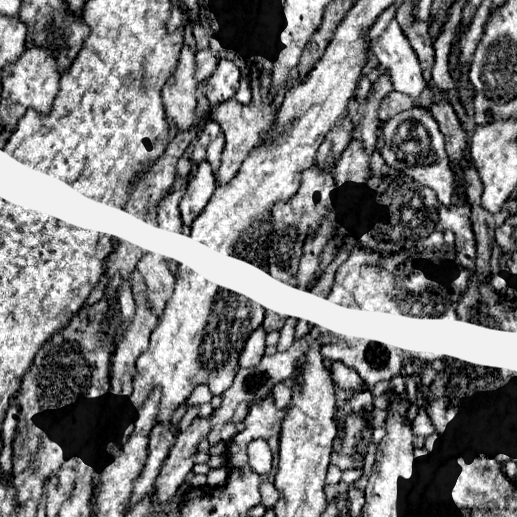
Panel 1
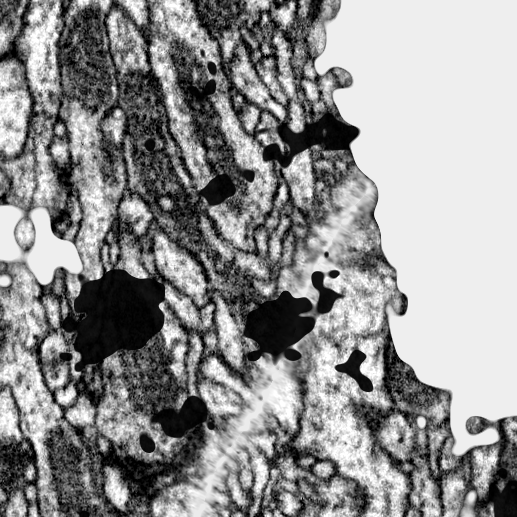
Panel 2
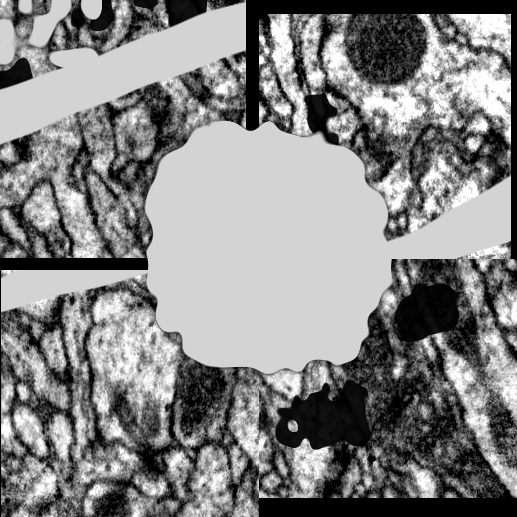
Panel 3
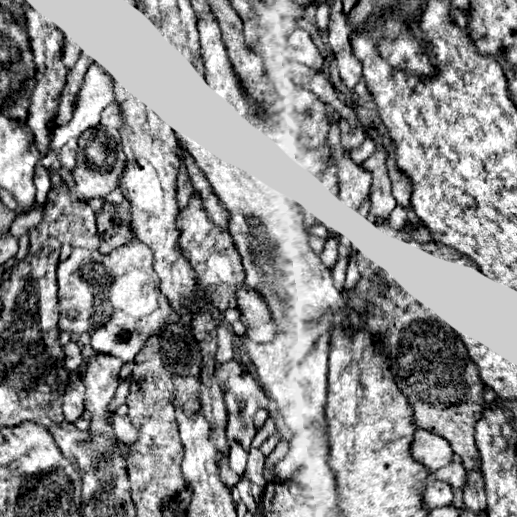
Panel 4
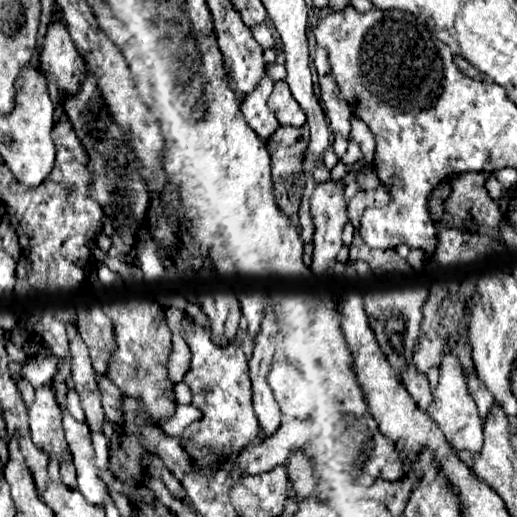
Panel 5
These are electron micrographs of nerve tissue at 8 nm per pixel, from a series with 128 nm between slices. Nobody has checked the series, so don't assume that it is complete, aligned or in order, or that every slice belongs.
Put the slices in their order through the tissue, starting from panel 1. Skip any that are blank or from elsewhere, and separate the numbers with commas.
1, 4, 2, 3, 5

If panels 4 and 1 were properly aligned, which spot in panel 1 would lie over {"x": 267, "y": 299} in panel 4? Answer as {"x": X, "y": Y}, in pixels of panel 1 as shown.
{"x": 240, "y": 326}

